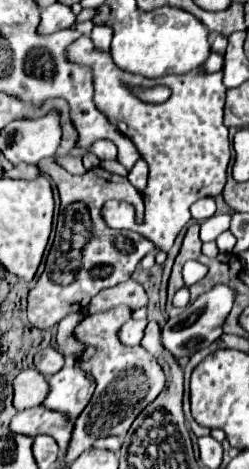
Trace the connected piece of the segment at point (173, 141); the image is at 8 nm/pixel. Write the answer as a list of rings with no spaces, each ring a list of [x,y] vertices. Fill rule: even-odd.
[[[80,37],[74,41],[74,45],[70,45],[66,49],[66,59],[78,65],[88,65],[92,69],[92,83],[94,83],[94,105],[96,109],[100,109],[100,113],[104,113],[138,149],[138,153],[142,155],[142,159],[148,163],[148,185],[142,191],[142,199],[146,205],[146,221],[142,225],[138,225],[135,221],[135,209],[127,202],[117,202],[111,200],[106,202],[102,209],[102,217],[104,223],[110,229],[126,229],[126,231],[136,231],[144,237],[148,237],[156,251],[164,251],[168,253],[176,235],[188,225],[190,217],[190,205],[202,197],[216,197],[218,193],[222,193],[224,183],[226,183],[226,167],[230,161],[230,143],[228,143],[228,129],[222,125],[222,111],[224,111],[224,95],[226,95],[226,87],[222,83],[222,71],[212,73],[212,75],[200,75],[200,69],[188,73],[188,75],[168,75],[168,77],[158,77],[158,79],[146,79],[140,75],[132,75],[132,73],[124,73],[120,71],[110,53],[100,53],[94,49],[90,37]],[[164,85],[172,91],[170,99],[166,99],[164,103],[146,103],[142,99],[138,99],[132,89],[140,87],[140,89],[152,89]]]

